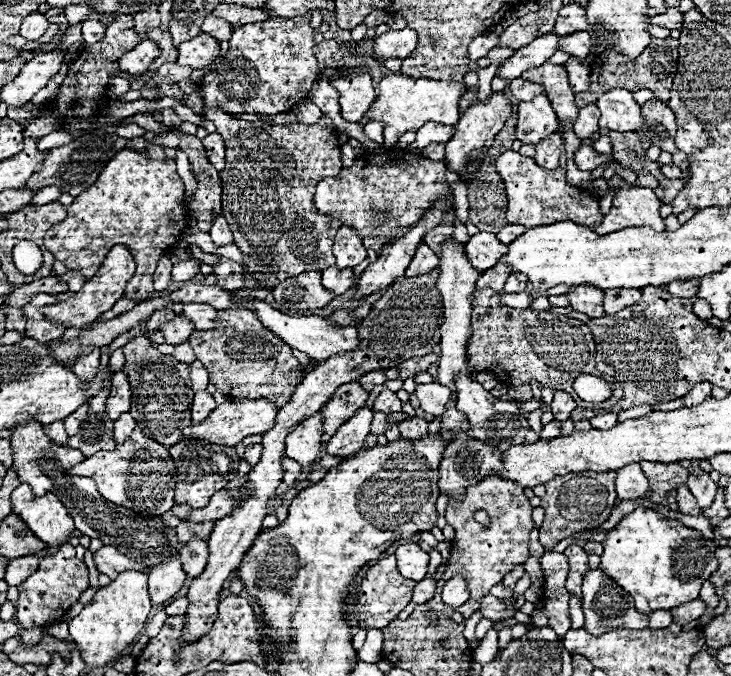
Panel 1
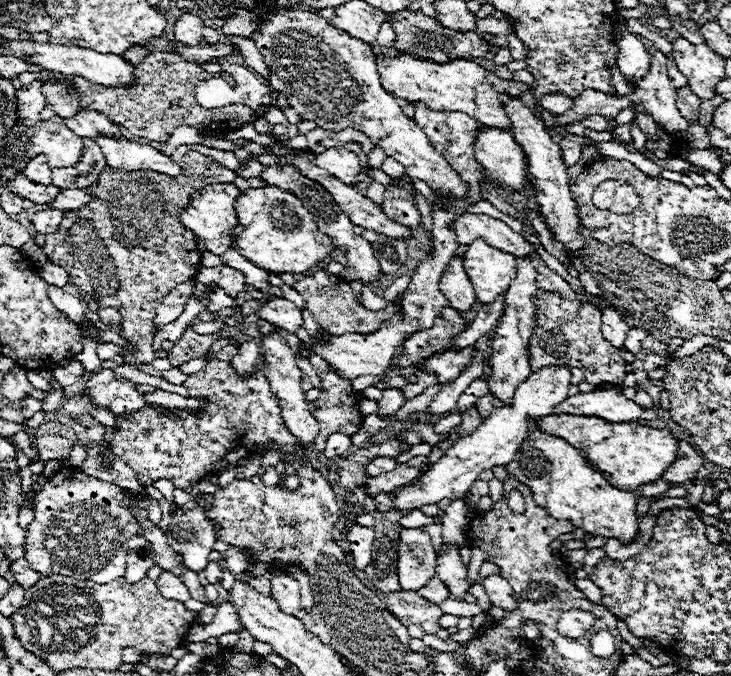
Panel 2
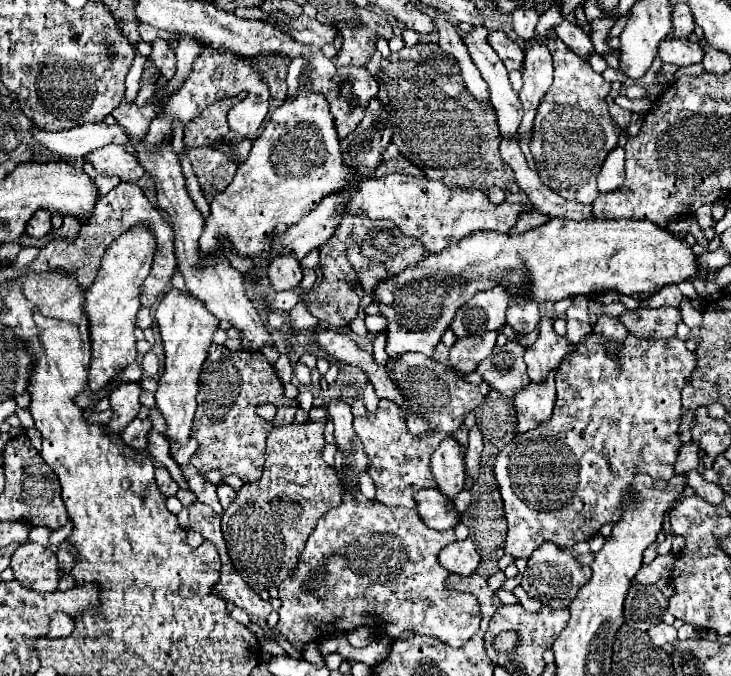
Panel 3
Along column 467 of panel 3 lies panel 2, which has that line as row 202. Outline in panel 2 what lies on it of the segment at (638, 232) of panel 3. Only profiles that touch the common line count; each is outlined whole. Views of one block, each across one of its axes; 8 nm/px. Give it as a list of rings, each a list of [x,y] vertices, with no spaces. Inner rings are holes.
[[[274,186],[248,188],[236,200],[236,216],[238,226],[244,228],[234,236],[236,252],[266,272],[304,274],[316,266],[316,262],[324,262],[334,250],[332,240],[318,230],[316,218],[292,192]]]

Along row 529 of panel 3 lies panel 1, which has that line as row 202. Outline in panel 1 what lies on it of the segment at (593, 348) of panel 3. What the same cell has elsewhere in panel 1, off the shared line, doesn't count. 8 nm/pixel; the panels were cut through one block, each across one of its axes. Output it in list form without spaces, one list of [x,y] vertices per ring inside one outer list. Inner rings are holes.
[[[508,150],[498,156],[496,172],[506,184],[506,194],[508,194],[506,218],[510,224],[522,224],[526,228],[532,228],[532,226],[546,226],[548,222],[572,220],[596,228],[604,218],[604,214],[600,212],[600,200],[590,190],[570,186],[566,182],[564,166],[558,166],[556,170],[546,170],[538,166],[534,158]]]

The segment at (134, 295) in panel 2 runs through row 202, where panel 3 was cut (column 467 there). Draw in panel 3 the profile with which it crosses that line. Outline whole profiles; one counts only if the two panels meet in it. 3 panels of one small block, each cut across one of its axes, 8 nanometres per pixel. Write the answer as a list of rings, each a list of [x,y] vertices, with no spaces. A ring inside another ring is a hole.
[[[420,42],[412,48],[392,52],[378,72],[378,100],[390,112],[392,142],[400,148],[402,156],[424,170],[428,180],[444,180],[446,184],[460,184],[460,188],[480,188],[486,192],[490,186],[500,186],[505,194],[510,193],[508,185],[514,182],[512,168],[502,160],[498,144],[500,132],[496,124],[496,112],[492,104],[478,102],[468,90],[460,74],[456,60],[446,54],[438,44]]]

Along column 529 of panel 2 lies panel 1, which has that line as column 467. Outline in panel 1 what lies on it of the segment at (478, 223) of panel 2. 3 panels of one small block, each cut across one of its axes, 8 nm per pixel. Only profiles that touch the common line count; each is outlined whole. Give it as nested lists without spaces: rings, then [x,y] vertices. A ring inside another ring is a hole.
[[[478,232],[478,234],[470,236],[470,240],[464,244],[464,248],[466,248],[468,260],[480,272],[492,268],[498,262],[498,258],[508,252],[508,246],[504,246],[492,232]]]

